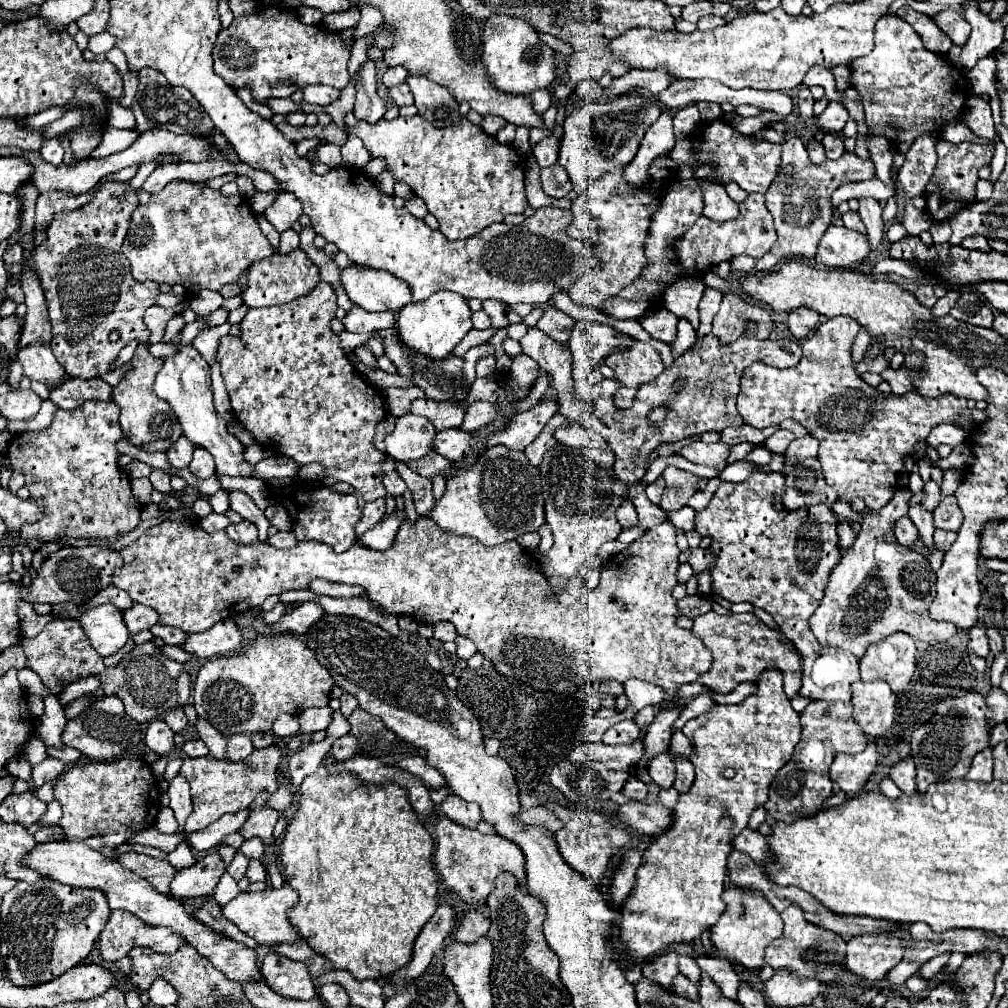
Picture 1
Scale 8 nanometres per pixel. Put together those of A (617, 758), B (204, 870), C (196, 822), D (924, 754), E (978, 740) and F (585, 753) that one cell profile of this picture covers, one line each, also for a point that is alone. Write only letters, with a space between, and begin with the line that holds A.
A F
B
C
D E

